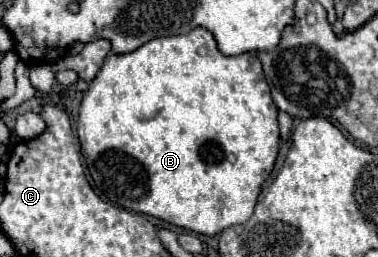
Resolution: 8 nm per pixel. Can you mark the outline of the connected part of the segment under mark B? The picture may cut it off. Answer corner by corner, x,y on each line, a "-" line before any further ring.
195,28
183,36
155,38
129,54
109,54
105,58
103,68
99,70
95,80
89,84
89,90
85,92
85,96
81,100
81,112
78,114
76,130
81,144
81,152
87,162
89,174
95,182
95,188
107,200
111,200
113,204
117,204
125,210
141,212
141,214
165,220
169,224
175,224
179,228
185,228
185,230
191,230
197,234
207,234
207,236
215,236
221,230
235,226
235,224
245,224
251,218
253,208
259,198
259,192
261,192
261,186
269,178
269,174
275,166
277,154
279,154
280,133
279,126
277,126
277,106
271,100
269,86
265,82
257,52
245,52
239,56
223,56
217,48
213,34
205,28

